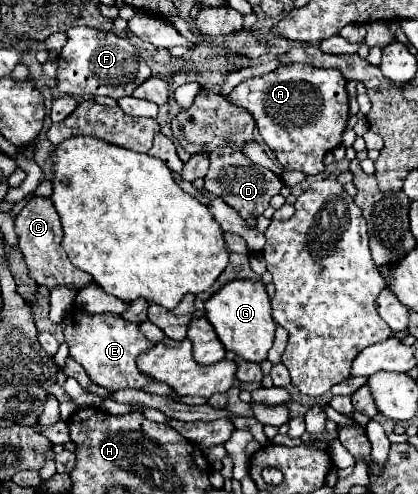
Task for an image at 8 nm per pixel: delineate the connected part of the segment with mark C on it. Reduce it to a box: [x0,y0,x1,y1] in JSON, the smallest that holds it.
[16,197,92,291]

